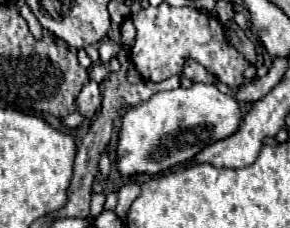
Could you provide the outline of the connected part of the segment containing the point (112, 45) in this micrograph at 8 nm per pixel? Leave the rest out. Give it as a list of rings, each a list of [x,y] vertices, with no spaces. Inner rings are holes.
[[[105,38],[103,42],[101,42],[101,46],[99,46],[99,60],[101,60],[101,64],[107,64],[113,56],[117,56],[117,52],[119,52],[119,44],[117,42],[113,42],[111,38]]]

